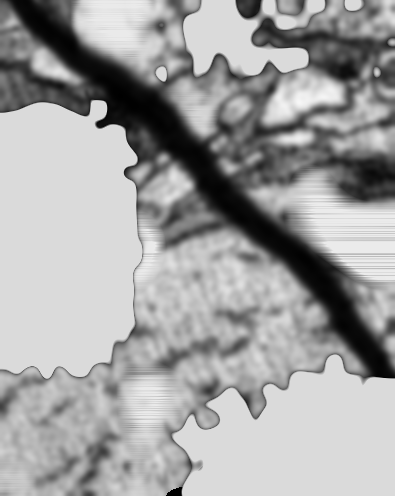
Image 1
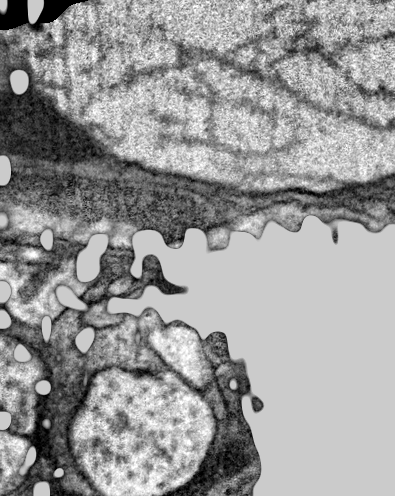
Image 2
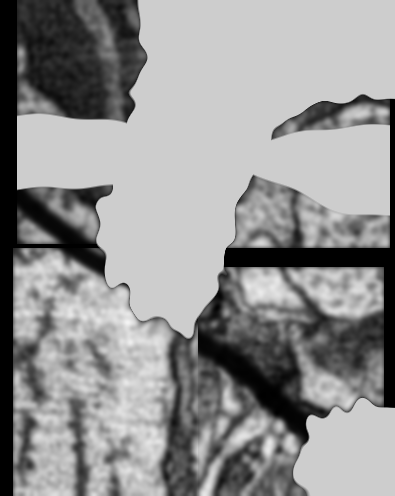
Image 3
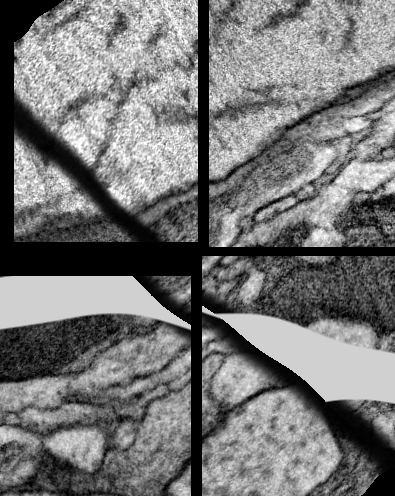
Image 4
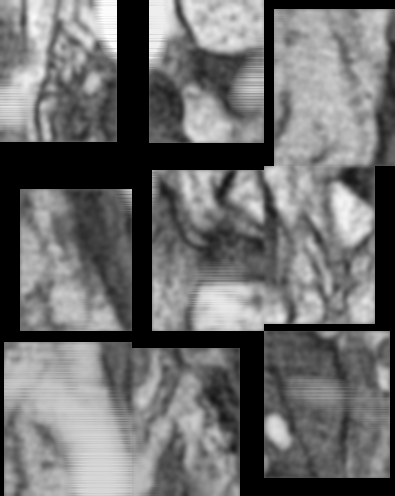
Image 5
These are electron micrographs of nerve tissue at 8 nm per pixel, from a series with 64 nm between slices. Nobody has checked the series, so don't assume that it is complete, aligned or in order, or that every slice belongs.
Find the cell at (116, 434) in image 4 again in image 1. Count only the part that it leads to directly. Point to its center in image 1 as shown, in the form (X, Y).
(238, 108)

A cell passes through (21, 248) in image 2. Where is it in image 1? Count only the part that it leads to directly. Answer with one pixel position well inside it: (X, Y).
(298, 138)

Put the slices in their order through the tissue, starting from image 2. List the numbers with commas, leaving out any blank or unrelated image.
2, 3, 1, 5, 4

